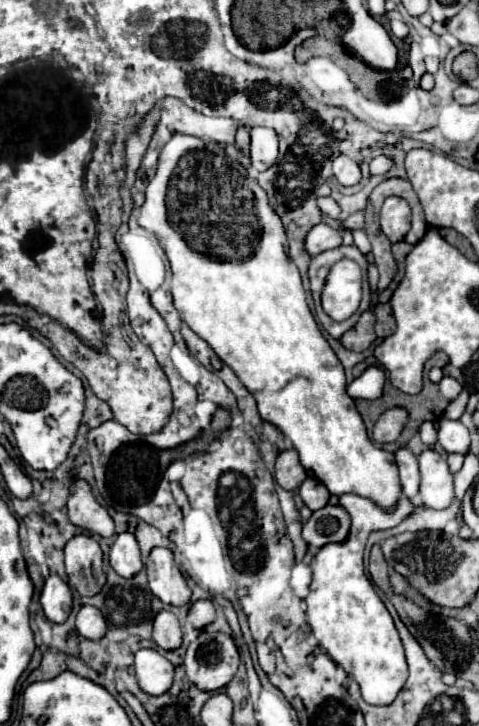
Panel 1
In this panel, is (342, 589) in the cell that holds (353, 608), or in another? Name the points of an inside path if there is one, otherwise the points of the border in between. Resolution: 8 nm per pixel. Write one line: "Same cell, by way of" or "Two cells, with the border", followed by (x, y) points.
Same cell, by way of (348, 598)

